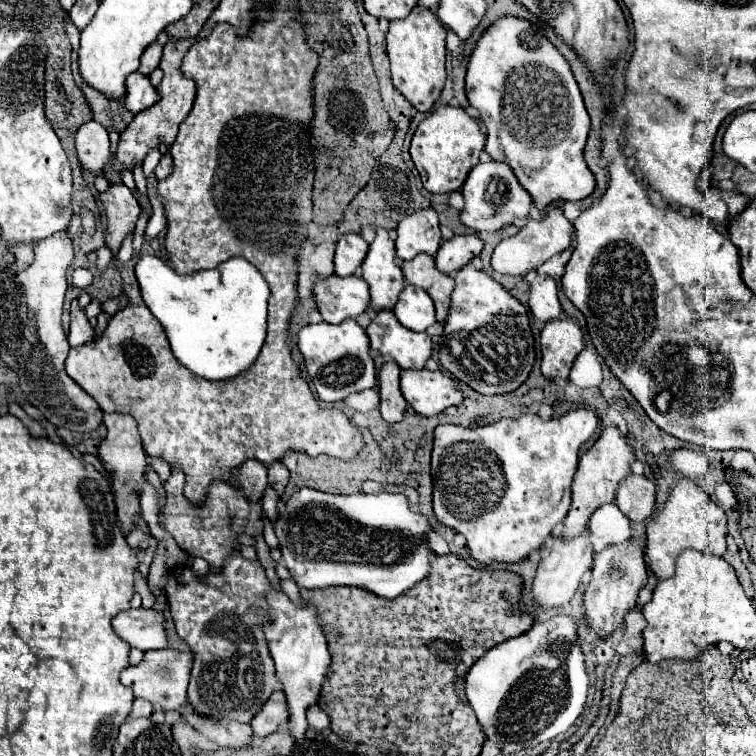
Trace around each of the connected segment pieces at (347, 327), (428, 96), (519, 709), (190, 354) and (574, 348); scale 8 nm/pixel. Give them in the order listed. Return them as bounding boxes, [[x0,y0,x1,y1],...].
[[299,320,377,402],[387,6,445,112],[465,614,589,754],[135,256,271,380],[541,320,583,378]]

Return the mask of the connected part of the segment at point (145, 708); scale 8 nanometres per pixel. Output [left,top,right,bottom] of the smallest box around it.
[131,700,153,718]

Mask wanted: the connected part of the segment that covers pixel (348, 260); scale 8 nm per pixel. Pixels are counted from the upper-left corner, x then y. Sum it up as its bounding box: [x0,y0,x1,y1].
[335,234,369,276]

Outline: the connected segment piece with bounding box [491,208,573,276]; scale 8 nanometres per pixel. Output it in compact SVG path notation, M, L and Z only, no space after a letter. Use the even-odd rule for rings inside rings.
M551 208L551 212L541 220L529 220L527 226L517 232L515 236L501 240L493 252L491 266L499 274L511 274L511 276L523 276L531 270L537 270L543 262L553 258L555 254L561 254L563 250L571 248L573 240L573 224L563 216L559 208Z

